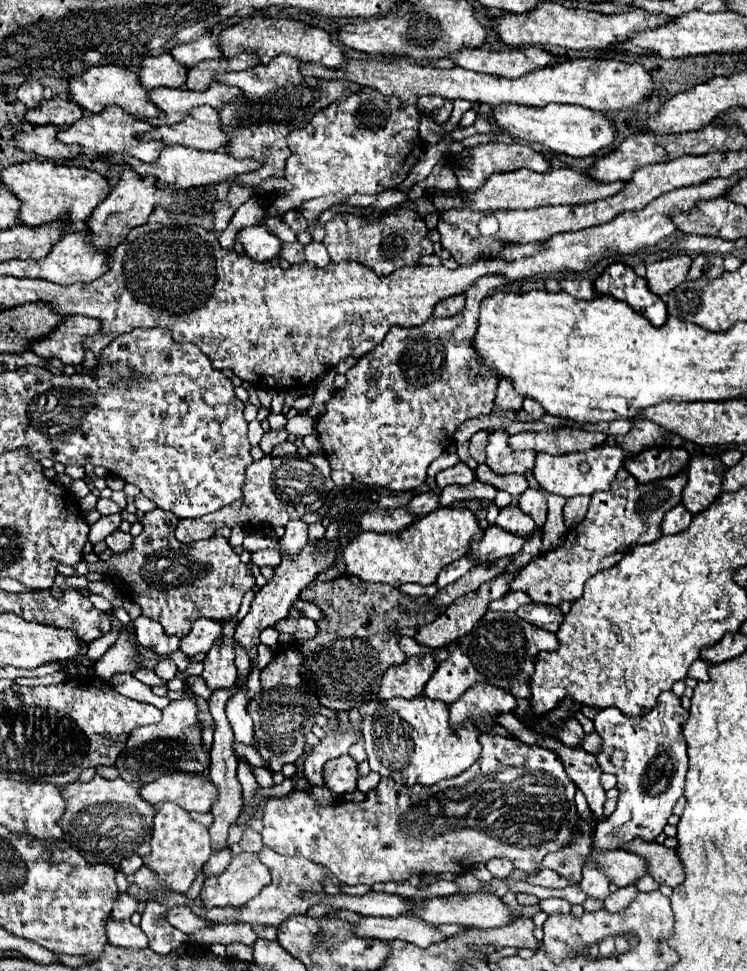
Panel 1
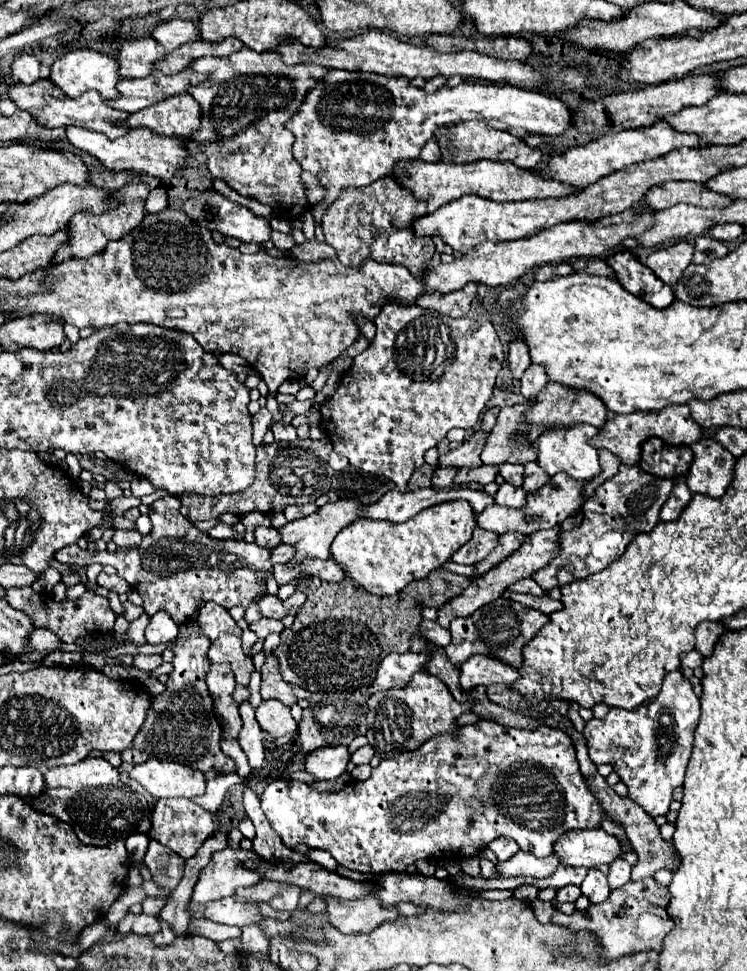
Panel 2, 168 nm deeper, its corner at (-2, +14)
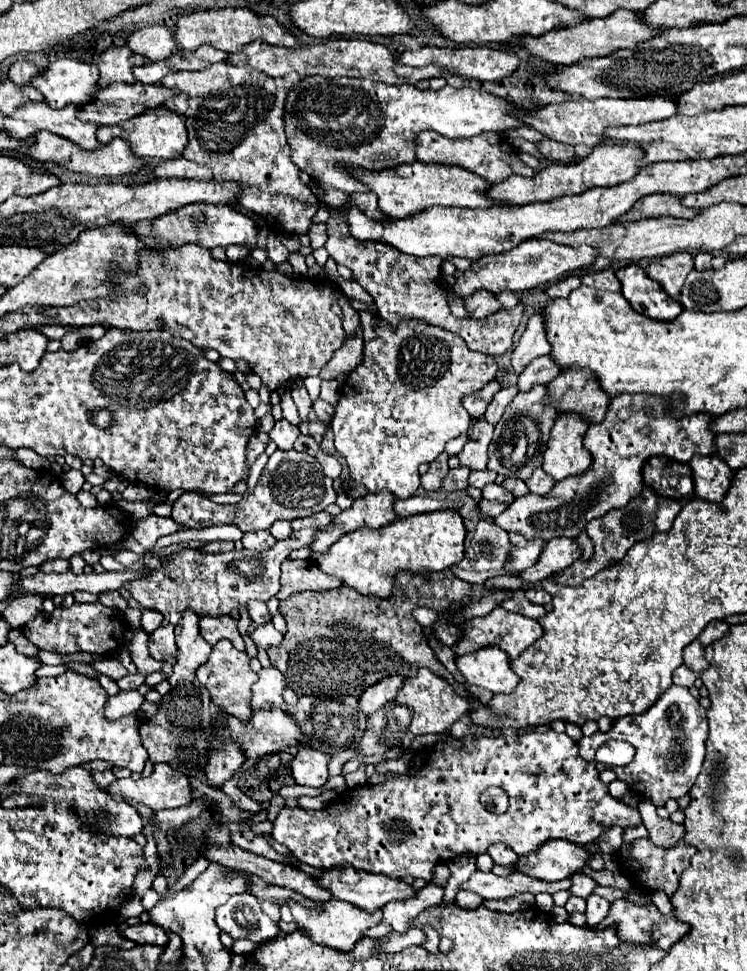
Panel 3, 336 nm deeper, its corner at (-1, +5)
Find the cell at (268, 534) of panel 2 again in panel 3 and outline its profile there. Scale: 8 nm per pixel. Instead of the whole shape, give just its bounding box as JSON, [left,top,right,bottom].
[243,531,275,551]

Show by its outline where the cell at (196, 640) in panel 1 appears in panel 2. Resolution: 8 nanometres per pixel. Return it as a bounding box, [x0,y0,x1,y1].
[198,602,242,640]

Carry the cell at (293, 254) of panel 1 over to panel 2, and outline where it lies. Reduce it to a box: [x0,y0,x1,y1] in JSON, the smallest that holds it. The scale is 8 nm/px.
[270,232,294,252]

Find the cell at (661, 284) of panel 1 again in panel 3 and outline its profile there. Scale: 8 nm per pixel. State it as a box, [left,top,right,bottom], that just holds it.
[647,251,693,299]

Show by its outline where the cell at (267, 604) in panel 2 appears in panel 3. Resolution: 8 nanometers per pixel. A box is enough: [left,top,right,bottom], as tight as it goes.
[247,601,271,627]

